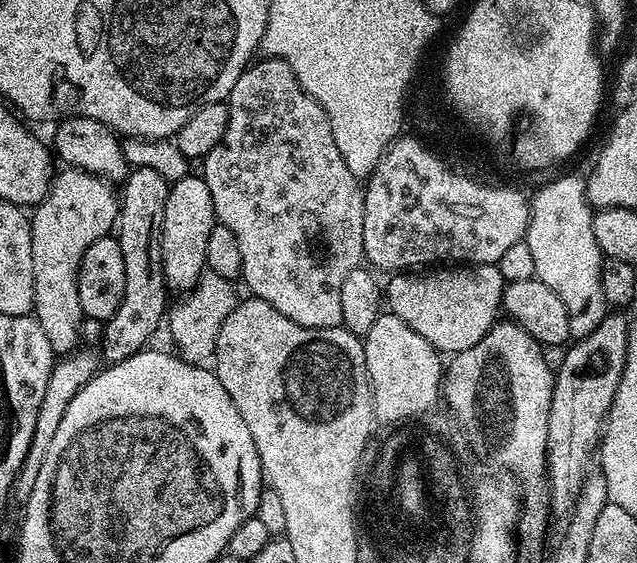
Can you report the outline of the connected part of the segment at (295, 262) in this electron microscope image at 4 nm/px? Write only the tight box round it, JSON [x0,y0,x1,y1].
[202,57,364,329]

